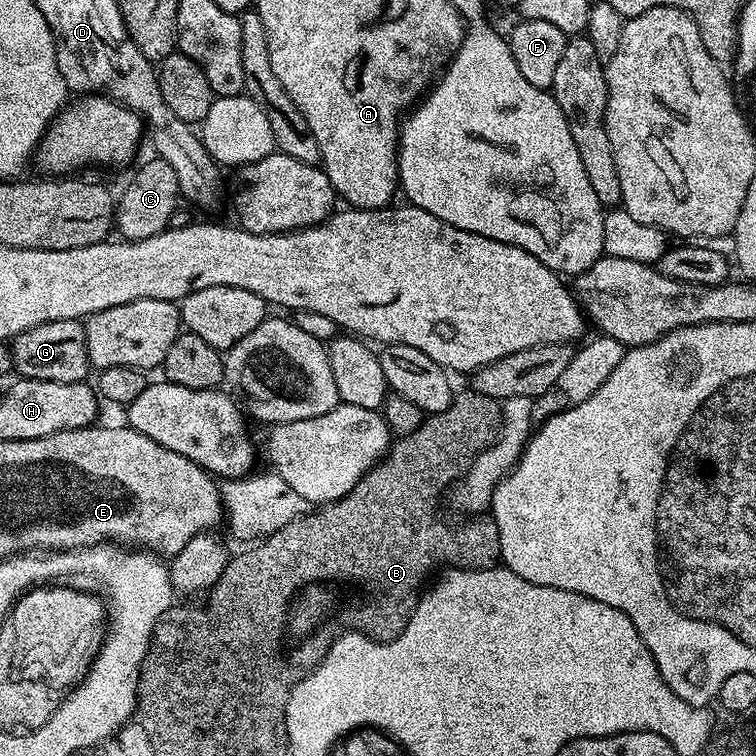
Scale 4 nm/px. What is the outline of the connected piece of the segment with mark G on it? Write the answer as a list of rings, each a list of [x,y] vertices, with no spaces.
[[[59,320],[19,332],[11,341],[12,367],[25,380],[45,380],[79,384],[89,379],[90,365],[86,350],[84,324],[80,320]]]

